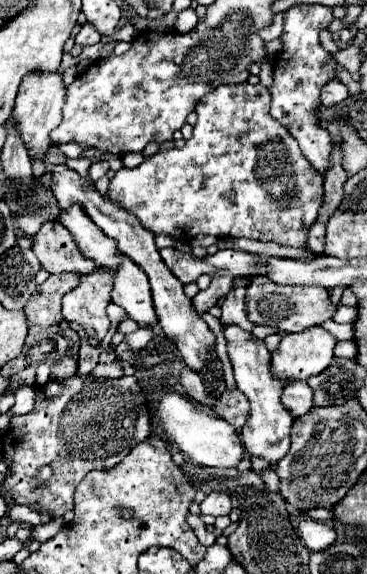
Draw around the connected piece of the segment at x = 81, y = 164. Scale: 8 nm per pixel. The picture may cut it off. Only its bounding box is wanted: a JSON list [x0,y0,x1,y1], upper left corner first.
[67,158,92,184]

